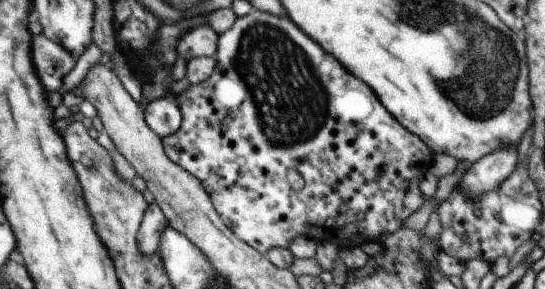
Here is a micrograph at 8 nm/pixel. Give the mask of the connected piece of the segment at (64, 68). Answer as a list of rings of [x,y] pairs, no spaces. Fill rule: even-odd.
[[[42,34],[34,35],[34,65],[38,65],[38,77],[42,77],[42,85],[46,85],[48,91],[58,91],[62,93],[64,82],[68,73],[74,69],[75,57],[70,51],[65,51],[62,46],[50,40]]]

